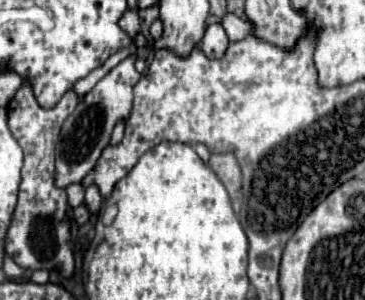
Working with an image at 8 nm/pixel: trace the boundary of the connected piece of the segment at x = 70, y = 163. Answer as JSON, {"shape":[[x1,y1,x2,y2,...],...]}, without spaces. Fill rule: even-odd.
{"shape":[[131,54,119,66,115,66,105,78,101,78,95,84,95,88,79,100,75,112,63,122,61,138,55,148,55,156,57,156,55,184,57,186,69,186,73,182,81,182,93,170,103,148,109,144,115,124,129,118,131,106,133,106,133,86,141,78,141,74,135,70,135,60,137,60,137,54]]}

